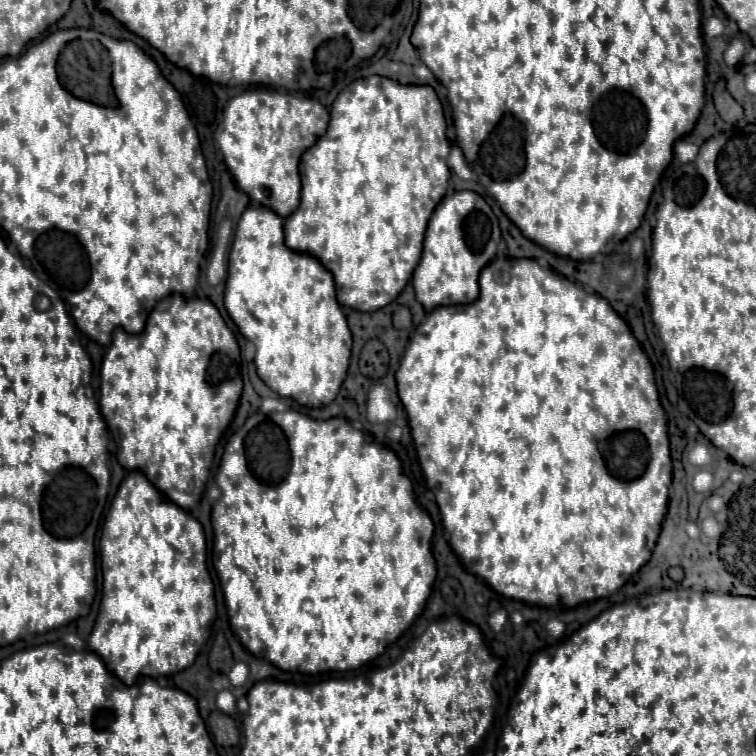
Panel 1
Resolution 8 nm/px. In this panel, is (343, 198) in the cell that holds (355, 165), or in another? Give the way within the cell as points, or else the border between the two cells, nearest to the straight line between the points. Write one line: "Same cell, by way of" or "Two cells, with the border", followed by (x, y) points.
Same cell, by way of (355, 174), (346, 190)

